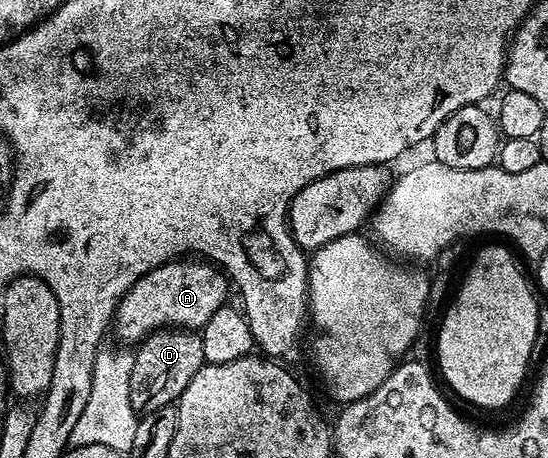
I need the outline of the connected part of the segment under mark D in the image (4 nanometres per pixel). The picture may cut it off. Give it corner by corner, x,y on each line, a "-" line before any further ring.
174,327
159,329
143,338
134,350
133,359
129,387
131,405
137,413
159,410
178,402
192,376
206,364
201,335
194,330

